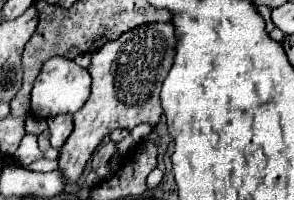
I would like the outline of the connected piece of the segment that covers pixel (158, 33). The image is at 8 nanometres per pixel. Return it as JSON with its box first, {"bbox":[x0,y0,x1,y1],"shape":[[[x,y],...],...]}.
{"bbox":[59,23,173,181],"shape":[[[145,23],[113,41],[107,41],[99,51],[91,55],[91,95],[81,107],[81,111],[73,115],[75,129],[61,147],[59,157],[59,169],[65,173],[67,181],[79,179],[95,147],[117,127],[133,129],[139,123],[149,123],[151,127],[155,127],[159,123],[163,113],[159,103],[159,91],[163,79],[173,65],[173,55],[173,23]]]}

